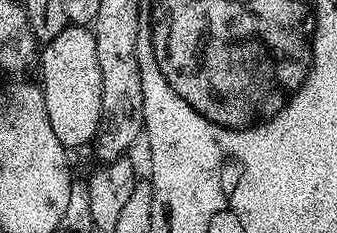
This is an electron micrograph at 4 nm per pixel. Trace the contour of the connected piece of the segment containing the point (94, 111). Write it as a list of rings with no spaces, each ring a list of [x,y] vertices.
[[[68,26],[60,30],[60,34],[56,34],[56,38],[52,38],[52,42],[48,42],[41,49],[40,64],[41,60],[40,87],[44,94],[44,102],[48,106],[48,122],[52,122],[52,131],[56,134],[56,138],[60,138],[60,142],[67,150],[74,150],[81,144],[89,145],[98,132],[102,113],[100,62],[96,58],[96,38],[93,31],[86,26]]]

